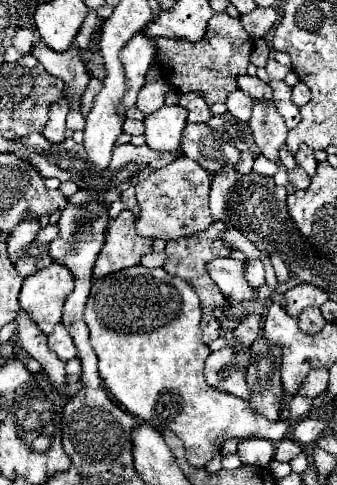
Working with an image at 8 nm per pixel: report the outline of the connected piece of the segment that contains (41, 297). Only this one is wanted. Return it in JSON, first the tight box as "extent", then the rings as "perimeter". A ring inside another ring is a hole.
{"extent":[20,264,74,334],"perimeter":[[[50,264],[42,270],[38,270],[36,274],[24,278],[22,290],[20,290],[20,306],[24,308],[24,312],[32,318],[34,324],[38,324],[38,328],[44,334],[52,334],[54,326],[62,320],[62,306],[66,302],[66,296],[72,292],[74,288],[74,278],[70,274],[70,270],[62,264]]]}

